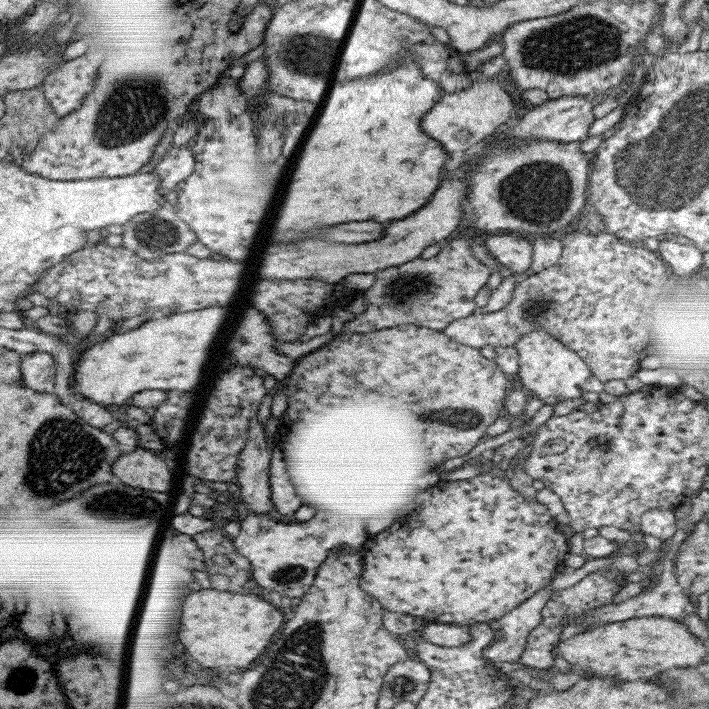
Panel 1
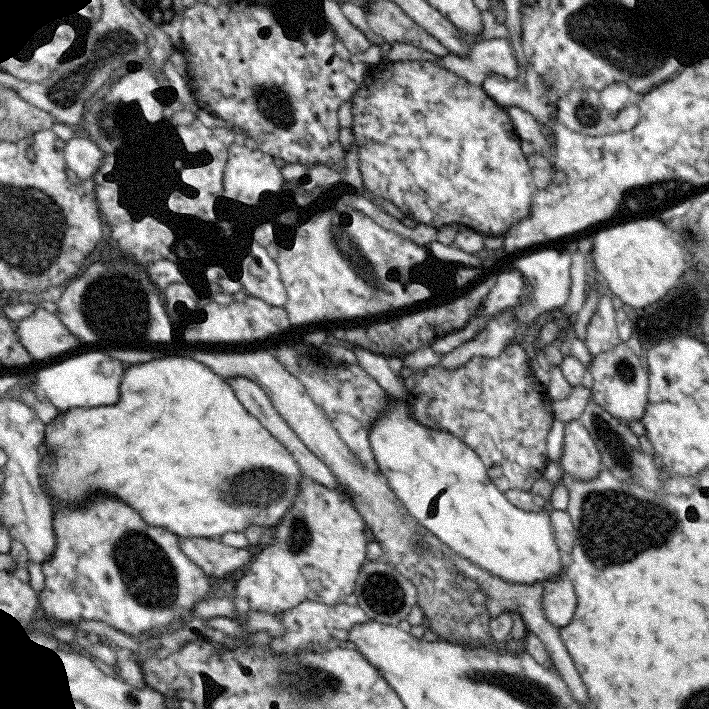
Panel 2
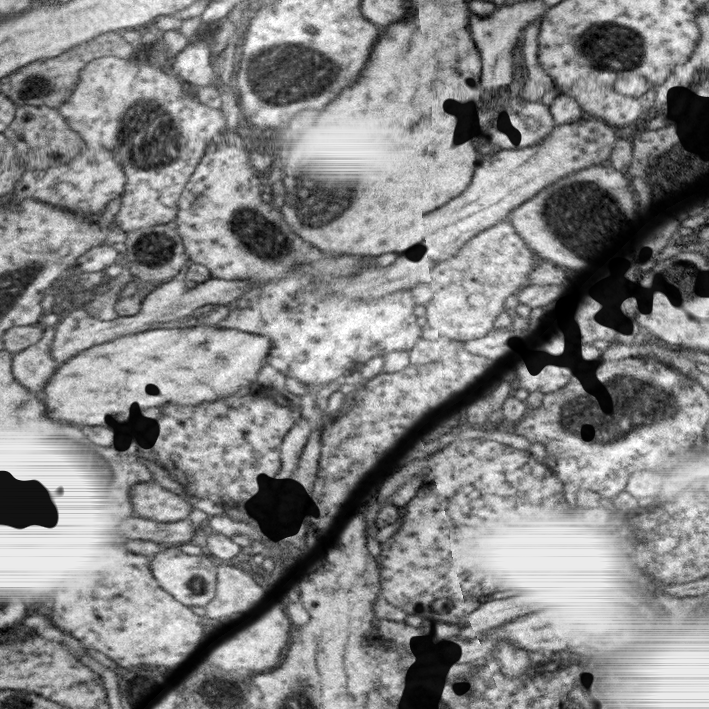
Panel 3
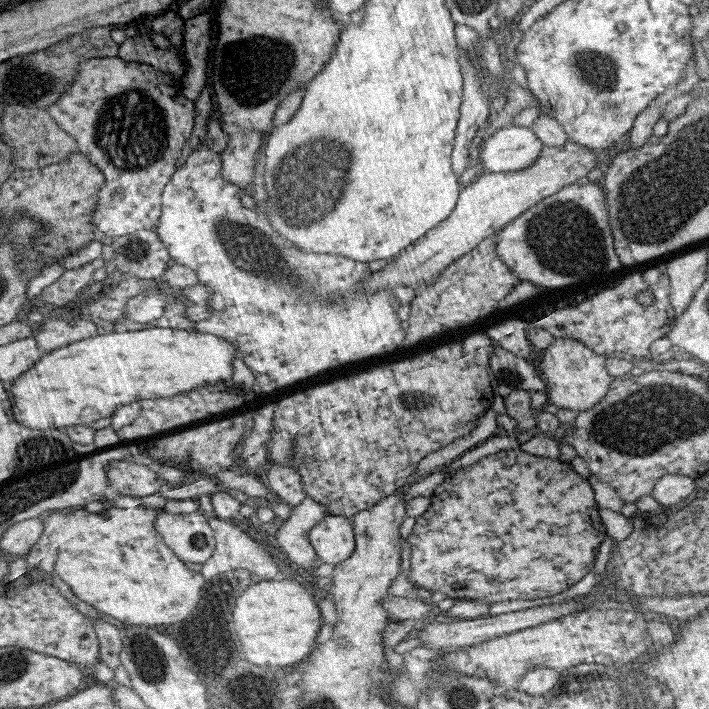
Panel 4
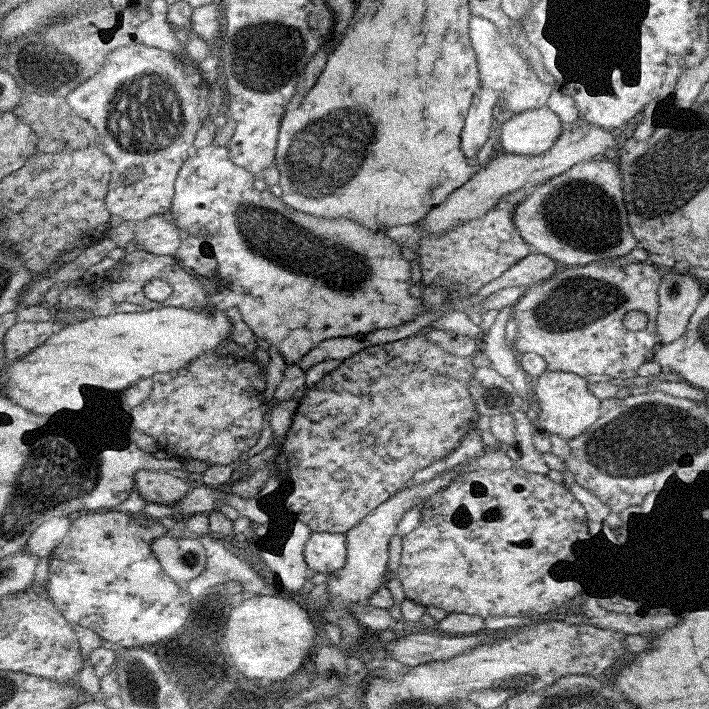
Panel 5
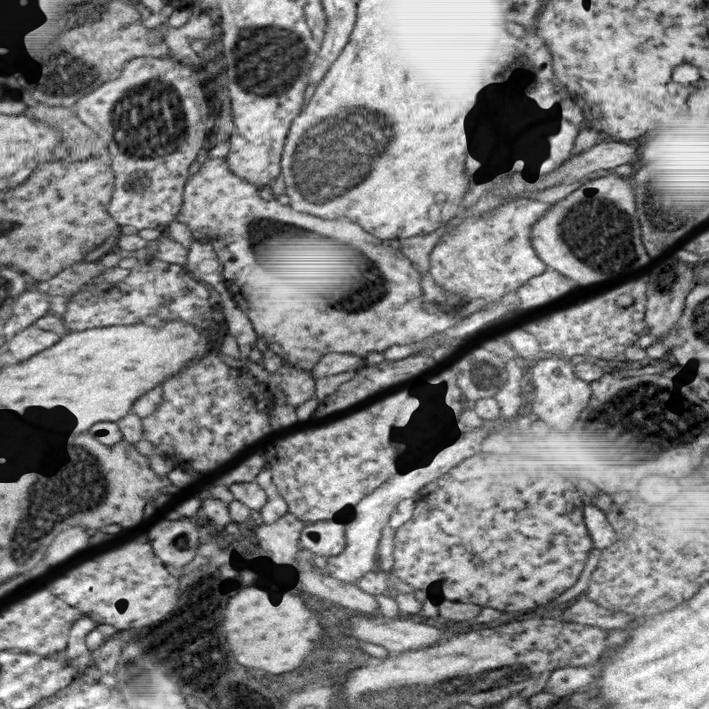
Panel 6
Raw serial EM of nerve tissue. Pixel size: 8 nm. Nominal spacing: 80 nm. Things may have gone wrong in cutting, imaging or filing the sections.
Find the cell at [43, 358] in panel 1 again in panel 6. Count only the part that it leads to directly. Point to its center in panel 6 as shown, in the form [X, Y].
[30, 341]

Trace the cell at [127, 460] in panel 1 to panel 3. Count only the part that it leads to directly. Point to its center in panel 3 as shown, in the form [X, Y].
[150, 501]

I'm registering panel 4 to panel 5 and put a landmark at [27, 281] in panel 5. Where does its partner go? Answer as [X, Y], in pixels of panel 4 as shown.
[15, 299]

